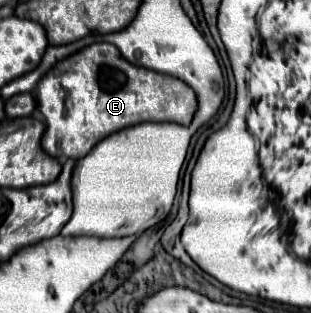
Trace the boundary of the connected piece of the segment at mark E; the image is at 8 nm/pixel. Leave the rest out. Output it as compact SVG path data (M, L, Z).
M108 42L86 46L54 64L36 84L34 98L46 122L42 148L58 160L66 154L82 158L104 136L140 122L176 122L186 126L196 110L190 86L178 78L130 64Z

